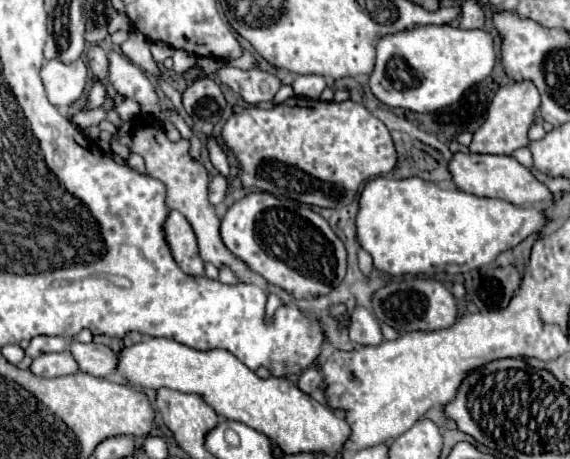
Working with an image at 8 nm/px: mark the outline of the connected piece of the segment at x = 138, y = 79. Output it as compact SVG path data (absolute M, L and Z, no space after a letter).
M109 52L109 82L125 98L133 98L141 104L141 114L159 116L159 100L153 90L153 84L145 72L129 62L121 52Z

